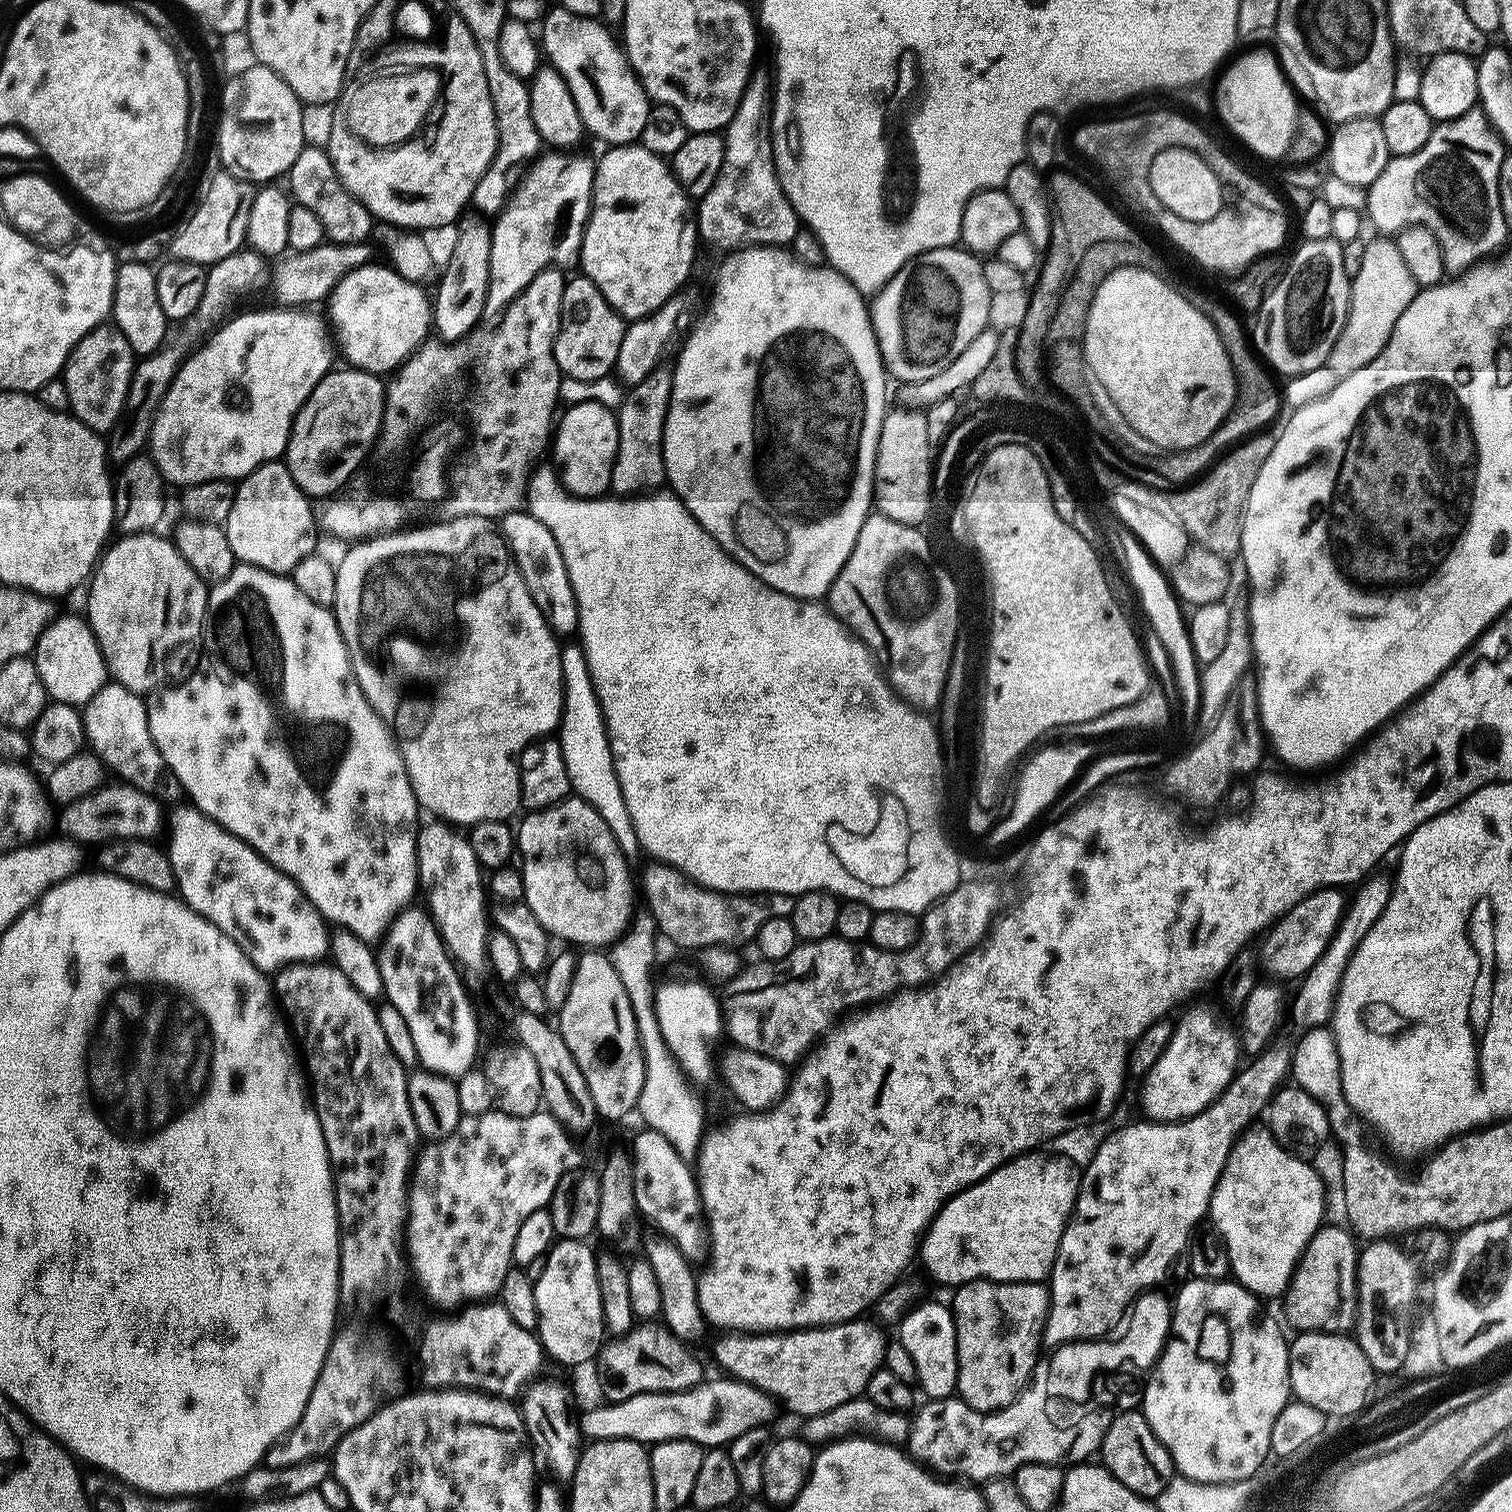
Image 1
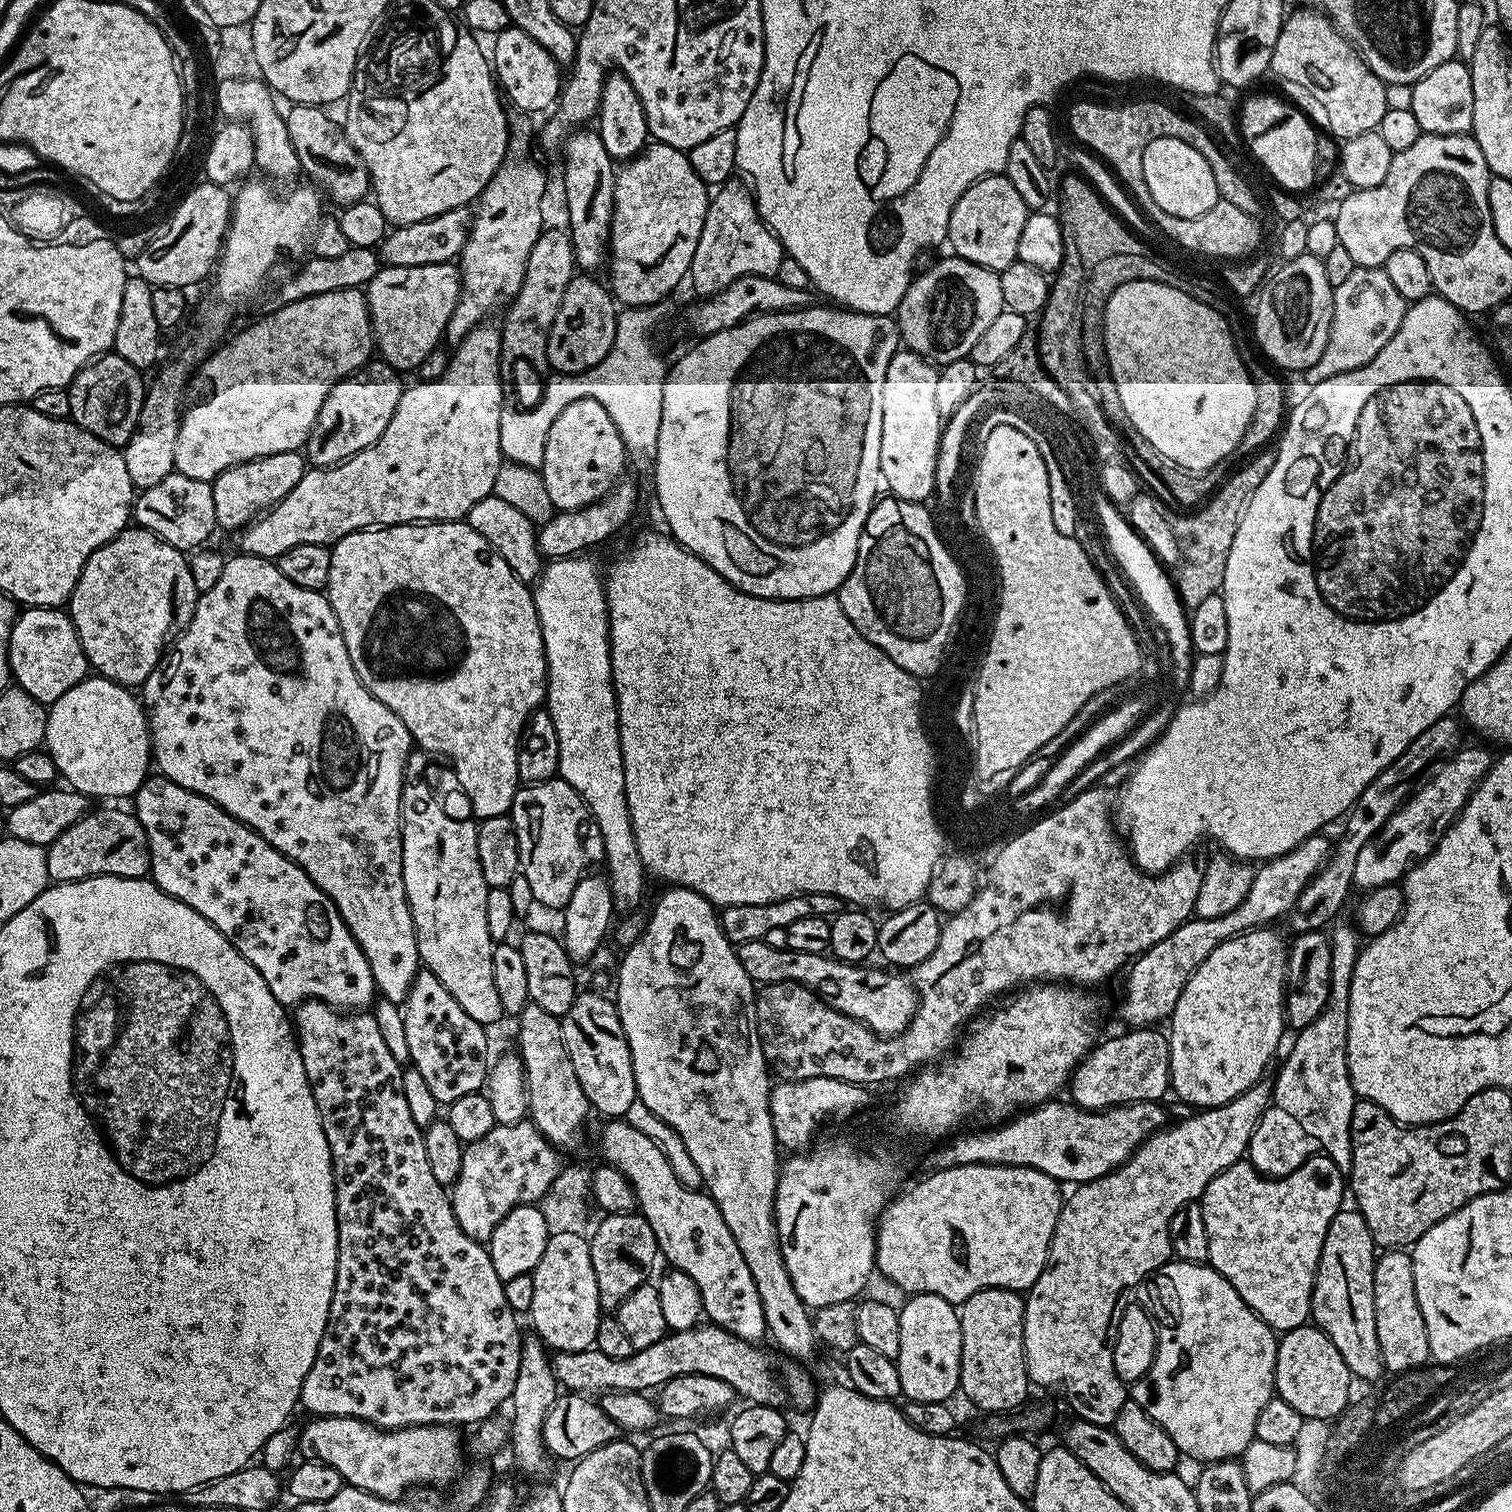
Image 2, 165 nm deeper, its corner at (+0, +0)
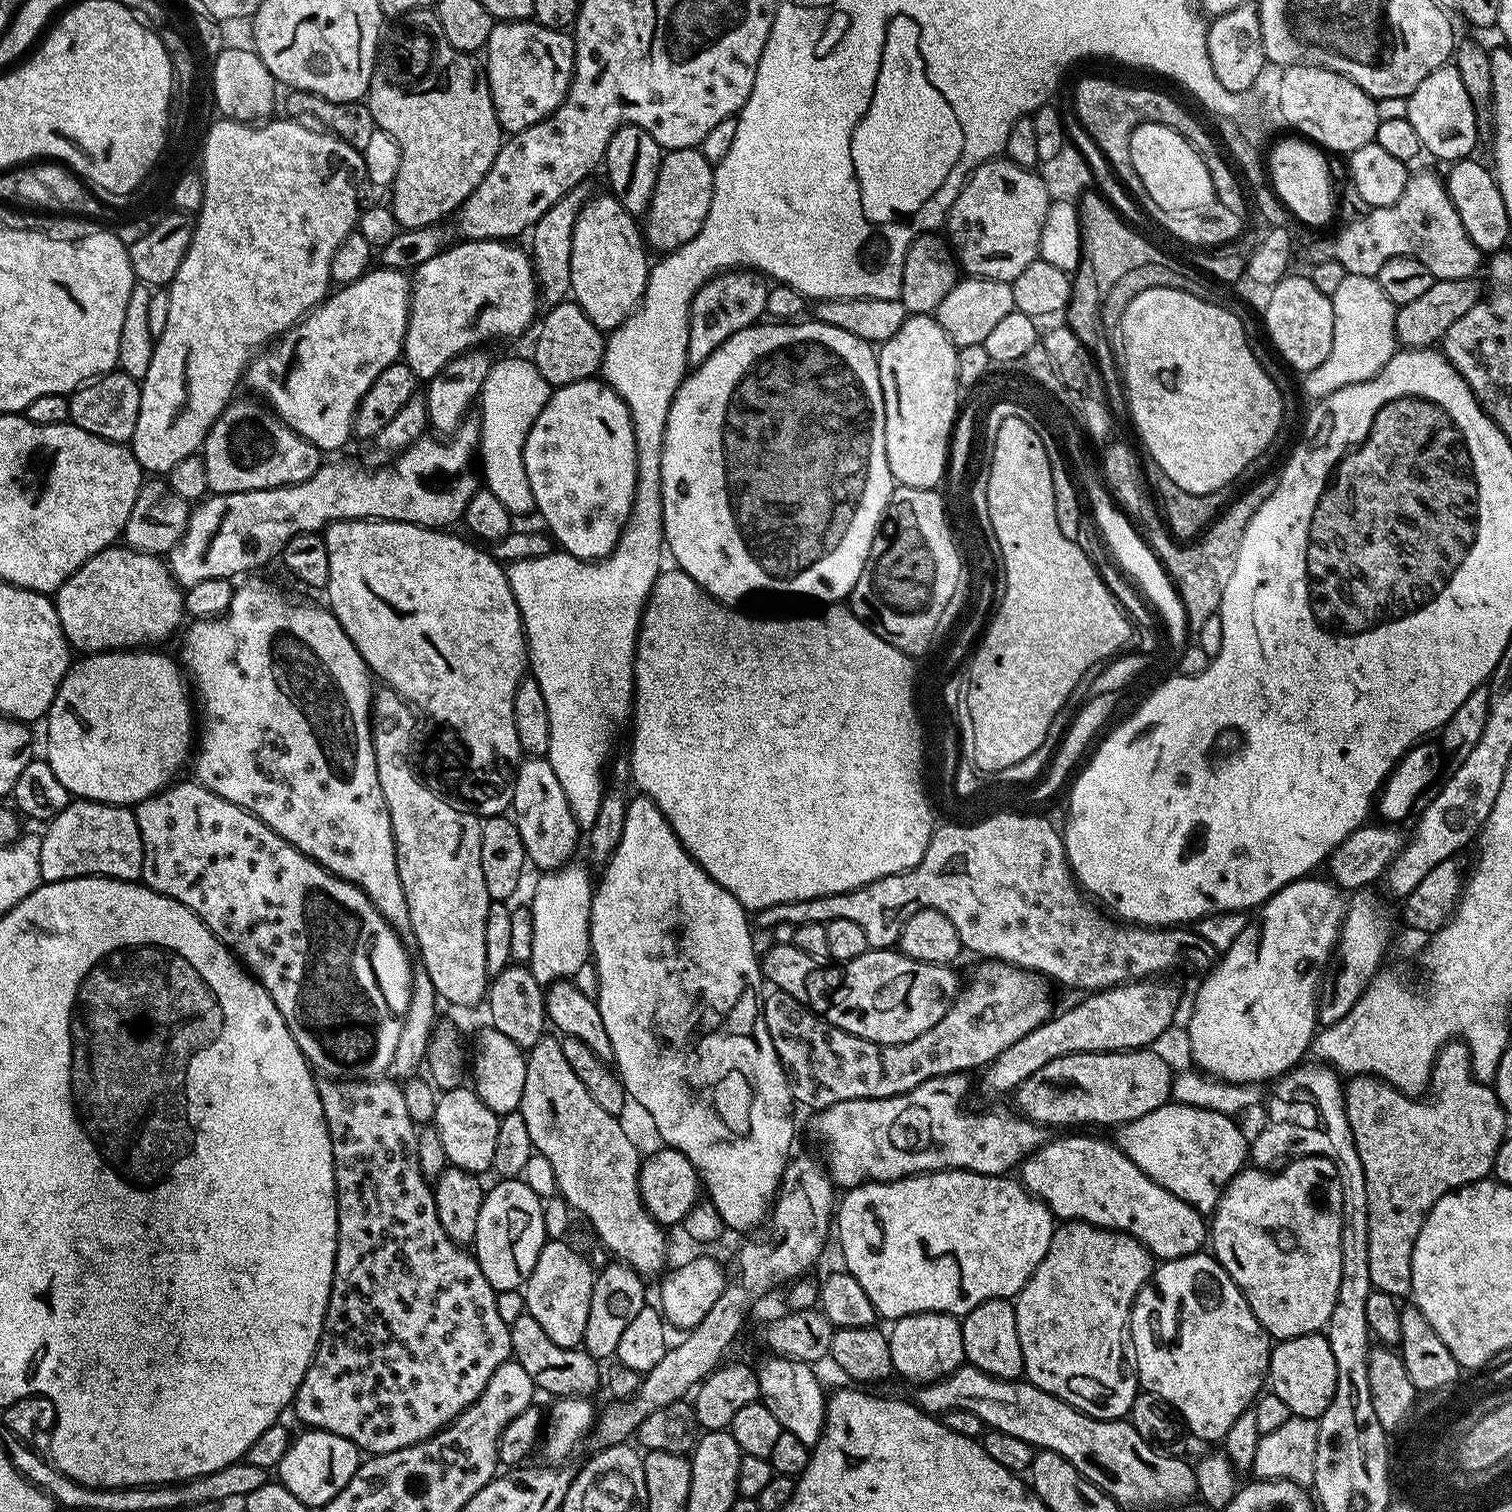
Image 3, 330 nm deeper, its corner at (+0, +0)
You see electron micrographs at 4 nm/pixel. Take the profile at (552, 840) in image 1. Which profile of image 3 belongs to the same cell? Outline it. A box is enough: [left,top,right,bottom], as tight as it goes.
[510,758,580,870]

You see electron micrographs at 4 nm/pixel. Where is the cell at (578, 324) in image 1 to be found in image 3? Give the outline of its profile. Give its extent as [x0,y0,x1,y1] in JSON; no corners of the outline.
[530,302,605,386]

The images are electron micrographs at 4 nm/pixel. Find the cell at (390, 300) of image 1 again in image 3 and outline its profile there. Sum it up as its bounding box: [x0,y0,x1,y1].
[402,240,538,382]

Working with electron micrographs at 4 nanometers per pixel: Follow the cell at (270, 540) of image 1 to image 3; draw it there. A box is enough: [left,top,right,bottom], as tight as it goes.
[202,399,322,492]

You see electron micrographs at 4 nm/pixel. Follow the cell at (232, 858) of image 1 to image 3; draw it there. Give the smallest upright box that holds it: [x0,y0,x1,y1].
[135,782,414,1080]

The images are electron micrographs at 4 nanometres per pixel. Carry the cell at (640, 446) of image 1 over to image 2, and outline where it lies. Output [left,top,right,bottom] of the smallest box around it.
[536,482,640,558]

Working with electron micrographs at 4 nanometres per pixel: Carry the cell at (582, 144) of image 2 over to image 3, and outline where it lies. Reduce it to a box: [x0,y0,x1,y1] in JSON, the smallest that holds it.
[570,194,650,330]

